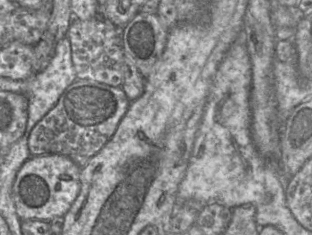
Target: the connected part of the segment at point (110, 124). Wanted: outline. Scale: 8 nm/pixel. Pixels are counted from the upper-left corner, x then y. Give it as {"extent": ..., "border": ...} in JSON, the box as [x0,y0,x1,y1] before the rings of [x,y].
{"extent":[27,80,130,166],"border":[[[76,80],[56,105],[31,130],[27,144],[32,156],[60,154],[84,166],[114,135],[130,105],[124,90],[94,80]]]}

